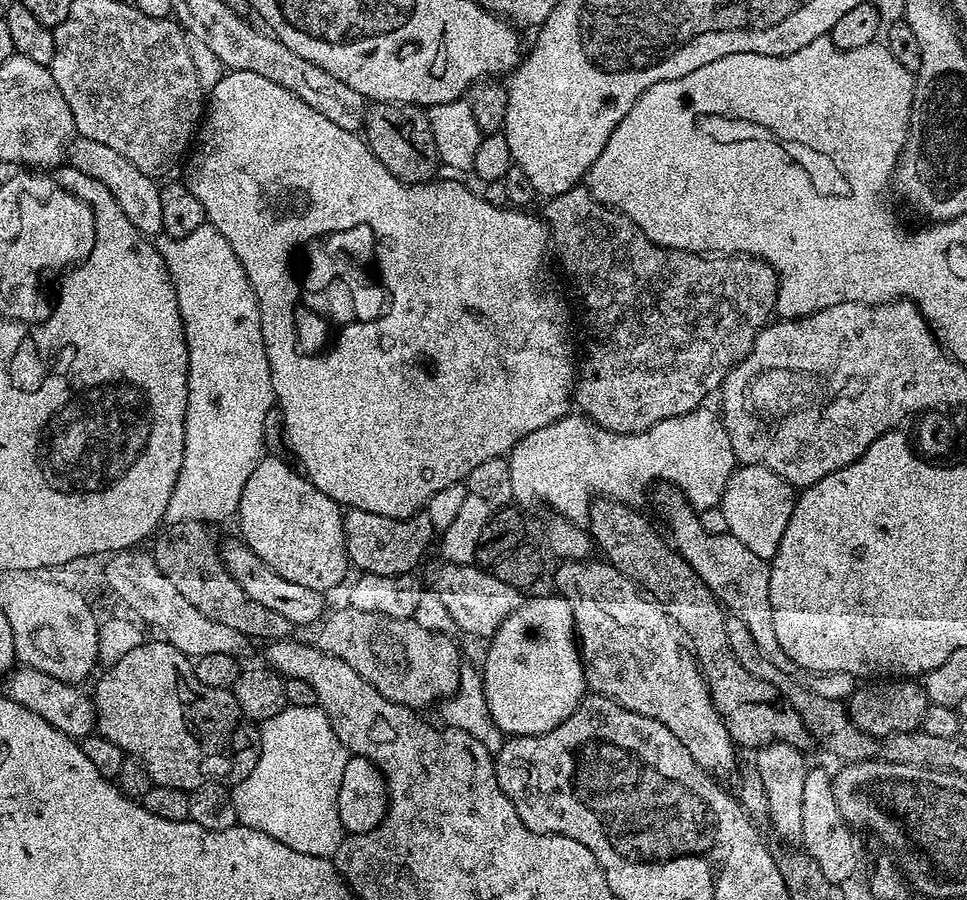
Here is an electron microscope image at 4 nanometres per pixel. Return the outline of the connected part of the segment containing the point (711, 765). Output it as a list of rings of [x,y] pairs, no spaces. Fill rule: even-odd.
[[[603,559],[569,560],[561,565],[556,572],[555,591],[570,602],[580,661],[584,663],[585,685],[595,695],[610,698],[626,710],[662,722],[679,738],[682,746],[690,750],[694,762],[698,762],[698,766],[713,777],[721,778],[732,767],[735,769],[738,764],[737,745],[733,743],[731,734],[721,719],[721,713],[712,705],[708,683],[700,673],[695,656],[682,643],[664,609],[645,595],[630,578],[626,578],[626,574],[617,570],[616,565]]]

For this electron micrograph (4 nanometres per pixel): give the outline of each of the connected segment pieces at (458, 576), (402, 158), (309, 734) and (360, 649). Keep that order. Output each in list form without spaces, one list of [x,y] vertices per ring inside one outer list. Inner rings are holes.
[[[439,562],[429,570],[428,576],[432,579],[431,591],[438,598],[442,598],[442,606],[450,610],[450,618],[457,629],[461,628],[468,636],[484,636],[491,638],[498,626],[506,622],[514,610],[522,603],[521,589],[506,585],[496,578],[492,570],[485,570],[475,563],[450,564]]]
[[[373,103],[364,114],[362,136],[378,162],[382,162],[388,173],[402,183],[427,184],[437,179],[440,155],[434,146],[428,113],[421,105]]]
[[[311,703],[300,704],[297,708],[286,706],[278,715],[269,720],[263,721],[259,725],[260,729],[260,753],[258,754],[258,762],[254,766],[254,770],[250,770],[250,774],[245,780],[239,780],[231,789],[231,798],[236,811],[237,821],[245,828],[253,828],[254,830],[262,830],[262,834],[270,834],[270,838],[274,838],[278,842],[282,842],[286,846],[290,846],[290,850],[298,850],[298,854],[310,854],[311,856],[322,856],[325,858],[335,857],[338,846],[345,838],[345,830],[342,826],[342,818],[338,818],[338,786],[342,786],[342,770],[346,770],[346,762],[349,758],[349,751],[342,746],[342,742],[338,742],[338,734],[334,734],[334,730],[330,726],[330,722],[326,718],[326,714],[319,706],[313,706]]]
[[[351,606],[329,611],[326,619],[319,625],[320,632],[318,628],[318,647],[326,655],[342,658],[346,666],[358,670],[358,674],[362,674],[362,678],[390,702],[405,704],[413,710],[424,710],[427,704],[439,705],[455,694],[460,685],[462,661],[455,642],[451,640],[453,637],[426,630],[418,626],[415,619],[399,620],[392,615],[366,612]]]

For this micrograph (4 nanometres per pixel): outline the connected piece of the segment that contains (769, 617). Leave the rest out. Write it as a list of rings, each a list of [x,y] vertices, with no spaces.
[[[727,531],[720,532],[708,532],[704,537],[704,544],[696,544],[692,536],[684,540],[684,532],[670,532],[670,538],[679,555],[706,582],[721,605],[748,626],[759,650],[769,660],[778,662],[783,652],[775,637],[773,611],[770,610],[769,563],[743,545],[741,539],[735,538]]]

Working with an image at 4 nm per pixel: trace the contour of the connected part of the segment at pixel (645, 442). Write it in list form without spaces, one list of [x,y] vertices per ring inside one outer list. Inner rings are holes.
[[[708,406],[695,408],[681,416],[666,418],[650,426],[645,432],[631,434],[608,432],[593,424],[583,414],[569,414],[561,420],[550,422],[550,426],[542,426],[542,430],[534,430],[534,434],[526,434],[526,438],[512,447],[506,459],[513,487],[512,499],[517,505],[536,504],[541,500],[553,508],[551,511],[555,515],[573,522],[587,521],[588,509],[597,498],[618,500],[621,504],[631,505],[636,502],[632,500],[639,498],[640,491],[650,487],[655,480],[665,480],[670,484],[668,486],[679,489],[693,509],[715,509],[724,497],[726,482],[738,467],[736,455],[730,446],[730,434],[724,429],[724,421],[717,413],[715,416]]]

